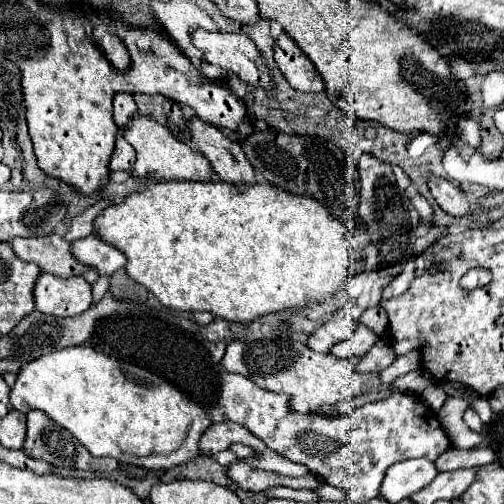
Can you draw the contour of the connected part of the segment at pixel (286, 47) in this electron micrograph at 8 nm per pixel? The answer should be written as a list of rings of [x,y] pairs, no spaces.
[[[282,33],[274,43],[274,61],[296,91],[302,93],[324,91],[324,81],[318,75],[316,67],[286,33]]]

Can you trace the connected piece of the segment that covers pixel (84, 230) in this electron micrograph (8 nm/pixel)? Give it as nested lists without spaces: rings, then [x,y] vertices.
[[[104,199],[104,201],[98,201],[94,205],[90,205],[88,209],[84,209],[80,215],[76,215],[72,221],[70,221],[70,227],[68,231],[64,233],[64,239],[68,243],[76,241],[76,239],[82,239],[82,237],[88,237],[92,235],[92,221],[94,217],[98,217],[108,205],[112,205],[110,199]]]

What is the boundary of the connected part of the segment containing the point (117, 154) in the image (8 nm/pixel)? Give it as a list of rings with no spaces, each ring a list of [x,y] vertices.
[[[118,135],[116,139],[116,149],[110,157],[110,171],[130,171],[134,165],[134,147]]]

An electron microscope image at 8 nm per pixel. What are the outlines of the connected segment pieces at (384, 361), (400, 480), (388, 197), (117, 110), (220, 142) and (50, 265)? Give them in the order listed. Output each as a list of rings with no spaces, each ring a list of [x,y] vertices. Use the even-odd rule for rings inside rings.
[[[378,337],[378,341],[368,349],[364,359],[358,363],[358,373],[372,373],[372,371],[386,369],[388,365],[394,363],[394,357],[396,353],[392,345],[384,337]]]
[[[406,459],[400,463],[394,463],[382,481],[380,497],[388,503],[398,503],[402,499],[408,499],[412,493],[426,487],[436,477],[434,462],[420,459]]]
[[[364,153],[360,159],[360,165],[358,165],[358,173],[362,179],[360,217],[362,217],[362,223],[364,223],[370,239],[376,243],[376,249],[378,249],[378,267],[374,271],[380,275],[382,283],[388,285],[406,263],[404,251],[412,249],[412,245],[416,241],[416,229],[420,223],[420,215],[412,207],[406,191],[398,189],[390,165],[378,161],[370,153]]]
[[[116,93],[114,97],[114,121],[120,131],[124,131],[124,125],[128,125],[130,117],[136,115],[136,103],[132,95],[128,93]]]
[[[200,119],[188,121],[192,145],[212,163],[216,175],[230,185],[254,185],[256,173],[246,159],[242,145],[230,141],[220,129]]]
[[[56,233],[48,237],[28,237],[28,239],[14,237],[10,241],[10,247],[14,247],[14,253],[22,261],[36,263],[40,271],[46,271],[54,277],[74,277],[90,269],[72,257],[70,245]]]

